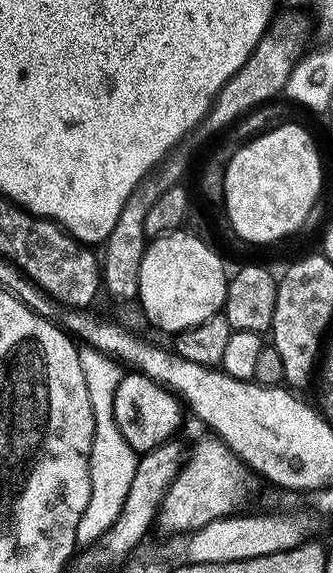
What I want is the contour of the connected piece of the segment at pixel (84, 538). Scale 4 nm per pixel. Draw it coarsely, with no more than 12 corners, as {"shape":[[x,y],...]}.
{"shape":[[81,350],[95,420],[91,496],[77,545],[98,542],[121,515],[139,455],[113,415],[117,359]]}

